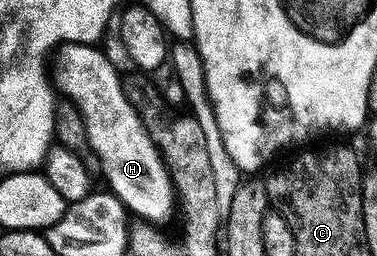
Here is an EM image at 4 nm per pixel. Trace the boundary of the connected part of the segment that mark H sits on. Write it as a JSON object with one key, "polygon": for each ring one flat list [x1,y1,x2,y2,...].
{"polygon":[[67,43,61,46,54,55,54,87,67,102,75,103,82,113,86,125,88,145,93,154,100,158,99,174,104,174,107,190,117,195,137,220,147,221,152,225,164,223,172,215,172,206,177,206,178,198,173,190,173,183,157,140,152,140,149,128,140,119,139,113,127,99,125,84,116,72,116,67,100,52,99,46,91,43]]}

